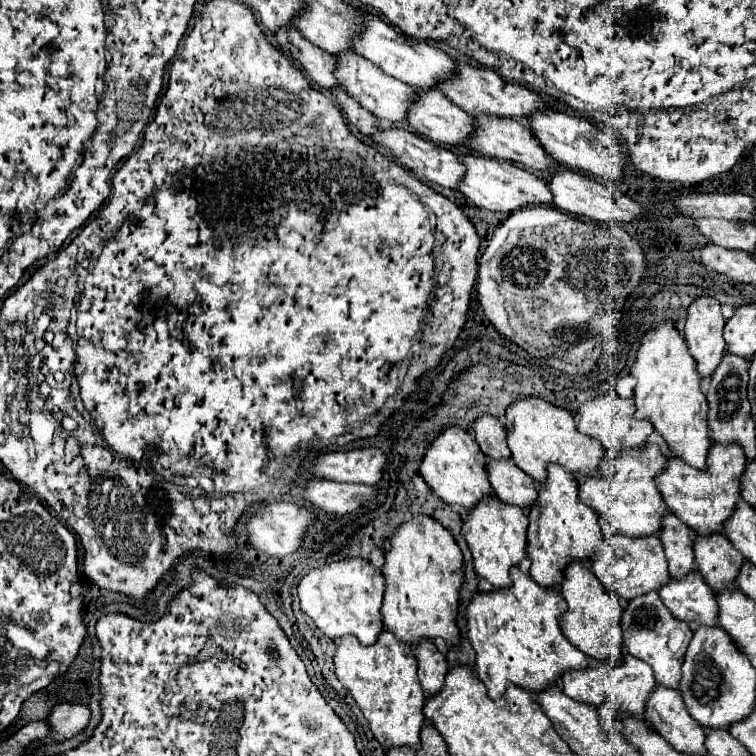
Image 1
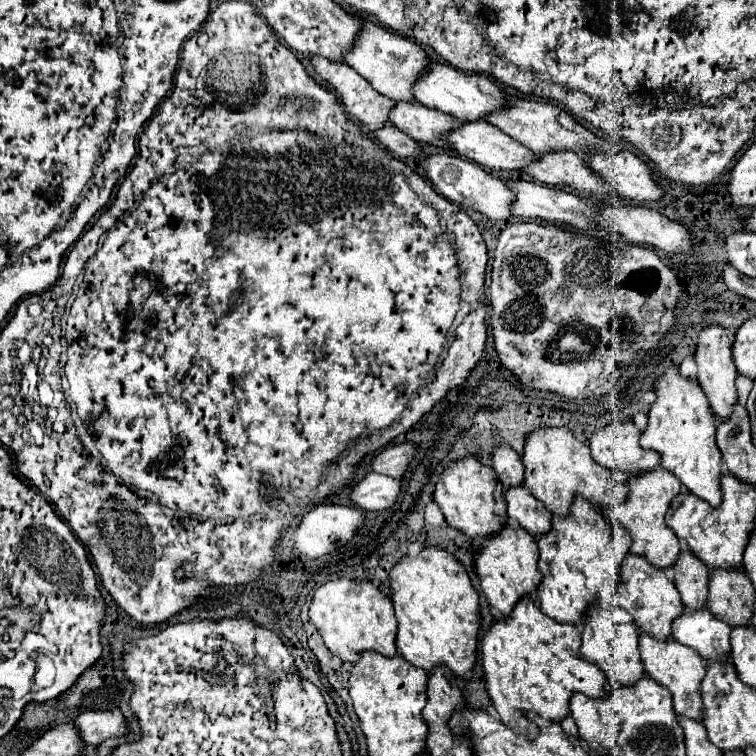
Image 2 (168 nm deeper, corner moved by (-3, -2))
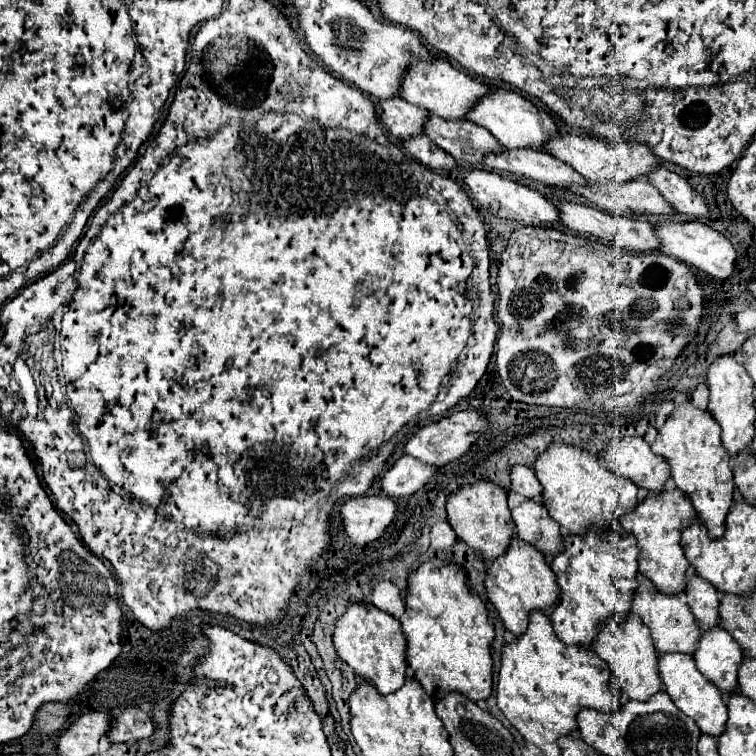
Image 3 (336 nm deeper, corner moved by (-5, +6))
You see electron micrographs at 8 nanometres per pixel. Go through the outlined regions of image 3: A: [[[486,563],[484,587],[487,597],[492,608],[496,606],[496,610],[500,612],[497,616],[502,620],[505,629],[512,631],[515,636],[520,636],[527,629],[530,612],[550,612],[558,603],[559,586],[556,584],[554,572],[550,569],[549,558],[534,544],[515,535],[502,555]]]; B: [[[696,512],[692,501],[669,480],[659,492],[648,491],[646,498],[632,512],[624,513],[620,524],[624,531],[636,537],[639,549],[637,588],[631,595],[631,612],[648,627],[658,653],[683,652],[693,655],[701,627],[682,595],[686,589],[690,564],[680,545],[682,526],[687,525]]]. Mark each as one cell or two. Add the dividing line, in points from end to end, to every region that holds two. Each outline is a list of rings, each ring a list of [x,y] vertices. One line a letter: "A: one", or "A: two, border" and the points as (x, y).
A: one
B: two, border (639, 573), (643, 573), (661, 591), (681, 594)

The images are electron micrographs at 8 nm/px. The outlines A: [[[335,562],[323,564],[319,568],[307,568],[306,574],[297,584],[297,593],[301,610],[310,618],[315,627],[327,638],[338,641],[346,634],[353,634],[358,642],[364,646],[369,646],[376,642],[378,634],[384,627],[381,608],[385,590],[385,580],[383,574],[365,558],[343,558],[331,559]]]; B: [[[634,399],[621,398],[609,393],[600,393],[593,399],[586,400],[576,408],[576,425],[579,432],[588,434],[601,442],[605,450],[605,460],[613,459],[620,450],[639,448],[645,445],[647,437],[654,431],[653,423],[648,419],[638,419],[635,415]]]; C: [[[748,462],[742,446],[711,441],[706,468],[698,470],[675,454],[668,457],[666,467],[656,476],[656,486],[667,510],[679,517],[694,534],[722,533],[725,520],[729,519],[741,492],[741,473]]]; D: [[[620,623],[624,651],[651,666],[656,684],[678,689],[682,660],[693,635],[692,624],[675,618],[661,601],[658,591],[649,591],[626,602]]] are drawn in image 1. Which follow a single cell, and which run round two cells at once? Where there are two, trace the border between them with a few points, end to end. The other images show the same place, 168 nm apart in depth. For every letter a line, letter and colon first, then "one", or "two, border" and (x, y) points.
A: one
B: one
C: one
D: one

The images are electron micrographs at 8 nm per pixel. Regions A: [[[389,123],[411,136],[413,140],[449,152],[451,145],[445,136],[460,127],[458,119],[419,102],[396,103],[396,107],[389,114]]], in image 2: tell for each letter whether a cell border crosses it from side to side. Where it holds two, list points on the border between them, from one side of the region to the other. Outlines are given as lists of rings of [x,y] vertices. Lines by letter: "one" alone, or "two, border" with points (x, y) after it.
A: one

